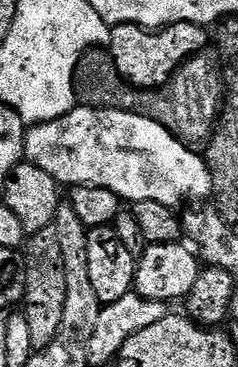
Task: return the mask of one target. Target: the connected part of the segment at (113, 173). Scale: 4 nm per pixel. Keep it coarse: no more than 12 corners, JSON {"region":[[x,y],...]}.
{"region":[[77,105],[24,135],[65,187],[211,199],[207,161],[146,116]]}

